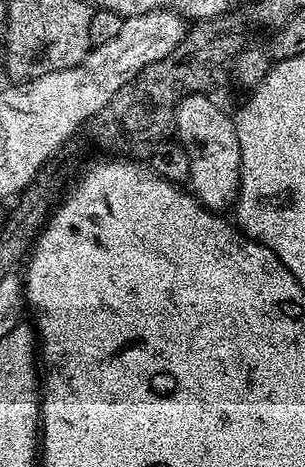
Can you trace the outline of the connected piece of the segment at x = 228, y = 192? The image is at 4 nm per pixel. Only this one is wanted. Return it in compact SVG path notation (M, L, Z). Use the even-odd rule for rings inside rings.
M209 93L187 94L174 109L173 129L177 141L188 152L190 165L189 189L208 210L222 212L238 201L240 184L240 140L236 136L234 118L226 115L210 99Z

